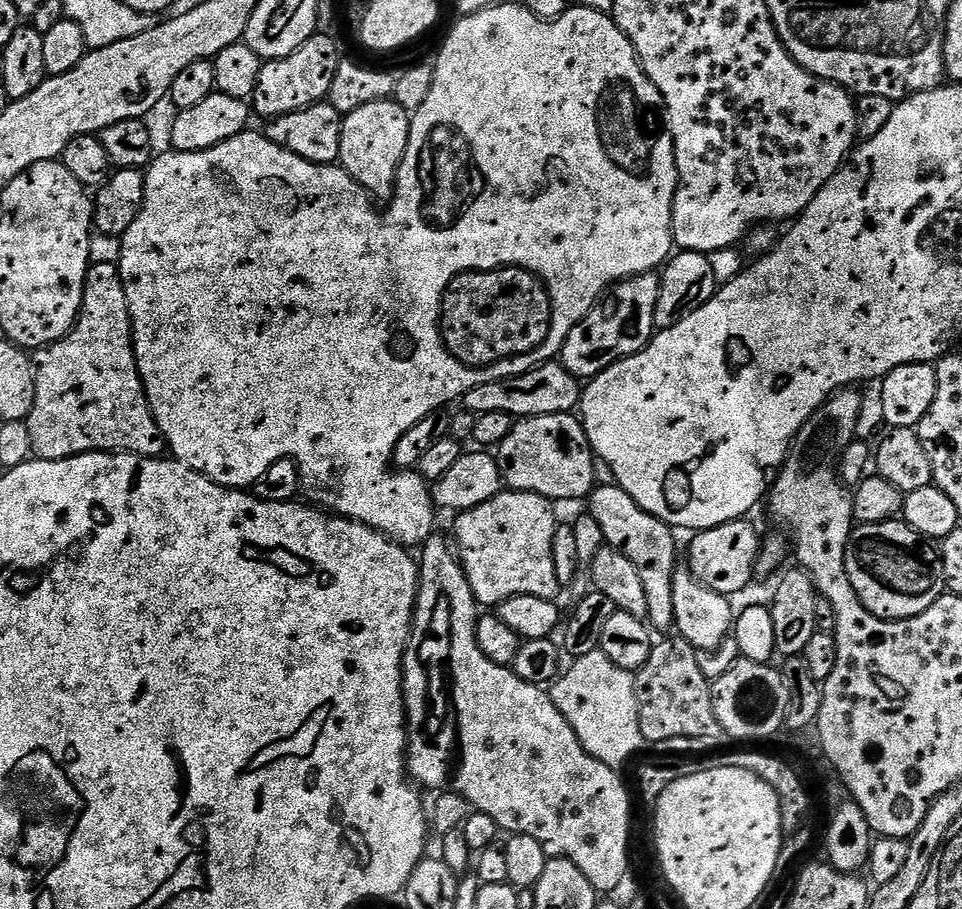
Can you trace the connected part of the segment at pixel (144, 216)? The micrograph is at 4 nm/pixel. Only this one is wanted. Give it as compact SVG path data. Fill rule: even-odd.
M493 2L489 8L483 8L481 12L470 12L461 15L459 18L461 20L453 26L452 33L445 38L444 45L440 48L440 57L434 60L432 70L434 82L430 86L430 94L426 94L426 102L422 102L422 106L418 106L418 110L411 113L412 125L410 126L410 138L406 146L406 154L402 158L400 169L396 175L395 191L386 204L388 209L381 216L376 213L375 206L377 207L377 205L373 203L368 193L361 188L358 181L346 169L336 164L315 164L312 160L302 158L298 154L278 146L273 140L269 140L263 131L245 130L218 146L210 146L210 150L198 150L197 152L167 150L168 152L162 153L161 156L159 153L146 169L142 210L138 214L138 218L134 218L134 222L130 222L130 226L120 240L118 267L126 290L128 313L132 319L132 348L136 351L136 364L140 368L140 379L144 381L144 392L148 396L149 406L152 407L152 416L156 419L156 426L160 429L160 435L166 441L166 444L168 440L169 446L176 451L173 452L175 459L193 466L203 466L204 475L213 480L215 484L222 484L225 488L248 490L251 489L250 486L255 480L256 483L263 481L266 470L270 470L270 466L274 466L274 462L285 458L299 457L299 452L308 452L307 479L309 476L314 483L320 484L320 488L324 492L333 492L336 496L345 496L346 499L352 500L352 504L344 504L341 508L338 508L341 515L347 516L350 520L359 520L360 523L368 524L371 528L377 528L379 532L383 532L397 544L405 546L423 545L425 540L434 535L435 528L432 527L436 524L438 512L432 503L429 481L425 480L419 471L393 470L396 444L402 438L402 434L406 434L406 430L410 430L410 426L414 426L419 420L426 418L426 414L441 411L445 406L448 406L444 404L450 403L451 400L459 401L467 392L474 390L474 386L495 380L505 380L518 374L526 374L538 367L539 364L555 361L559 357L560 351L564 349L564 343L570 334L570 330L574 330L574 326L578 326L578 322L582 322L582 318L586 318L586 314L590 314L590 310L596 305L597 300L608 291L611 285L615 284L617 280L627 280L629 276L643 277L644 272L650 271L651 268L657 267L656 269L659 269L674 252L672 203L676 193L676 159L674 158L672 135L668 133L667 123L662 115L664 95L656 89L654 82L650 82L650 78L644 73L644 68L640 64L639 58L636 57L636 51L630 42L630 38L616 25L616 21L612 19L611 15L608 12L600 12L596 8L569 6L557 20L543 20L535 16L523 3L500 4L500 2ZM514 267L524 268L528 272L535 273L547 285L549 298L552 302L551 335L546 337L545 341L528 355L510 357L508 360L498 361L488 367L464 365L458 358L452 356L440 336L440 303L443 300L443 292L450 286L451 280L456 275L462 275L463 272L488 272L492 269ZM403 296L408 296L408 324L396 324L396 311L400 308L400 299Z

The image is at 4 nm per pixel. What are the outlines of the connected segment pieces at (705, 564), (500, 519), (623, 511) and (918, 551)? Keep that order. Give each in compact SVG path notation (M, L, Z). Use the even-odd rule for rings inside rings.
M748 518L731 520L722 526L697 532L691 537L693 540L688 548L686 564L692 575L698 577L707 588L733 594L732 592L742 591L751 582L756 569L756 558L760 554L762 536L756 533L756 528L750 521Z
M501 490L494 498L463 509L455 517L454 544L477 605L499 606L522 594L547 600L559 597L562 585L554 574L552 553L558 517L552 508L553 501L534 492Z
M608 482L608 485L593 488L590 499L587 501L587 511L602 526L604 543L609 548L616 548L630 562L634 562L634 570L642 582L646 593L646 620L653 629L668 628L675 625L674 618L674 574L678 567L676 561L676 540L673 529L664 521L659 520L654 514L650 514L626 494L615 483Z
M900 518L853 527L846 546L846 574L866 610L883 620L909 620L922 614L932 605L932 591L942 580L937 545Z

